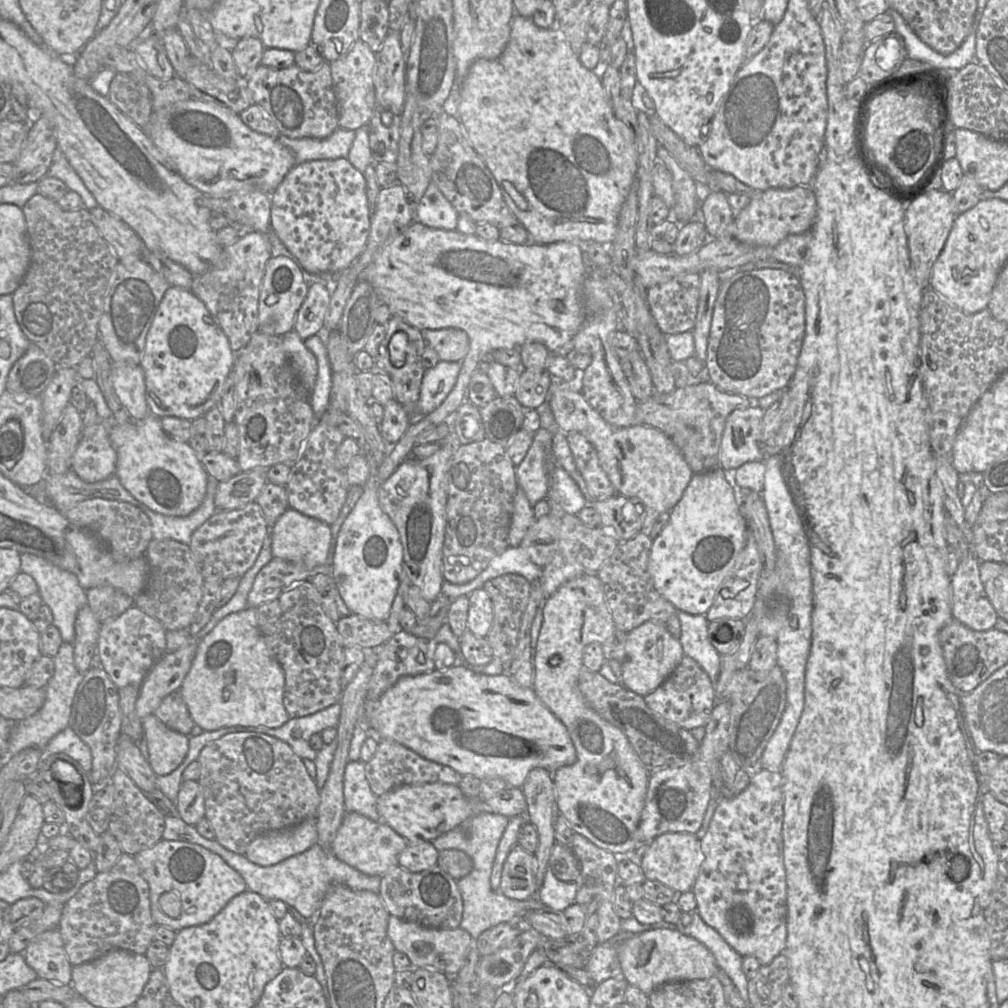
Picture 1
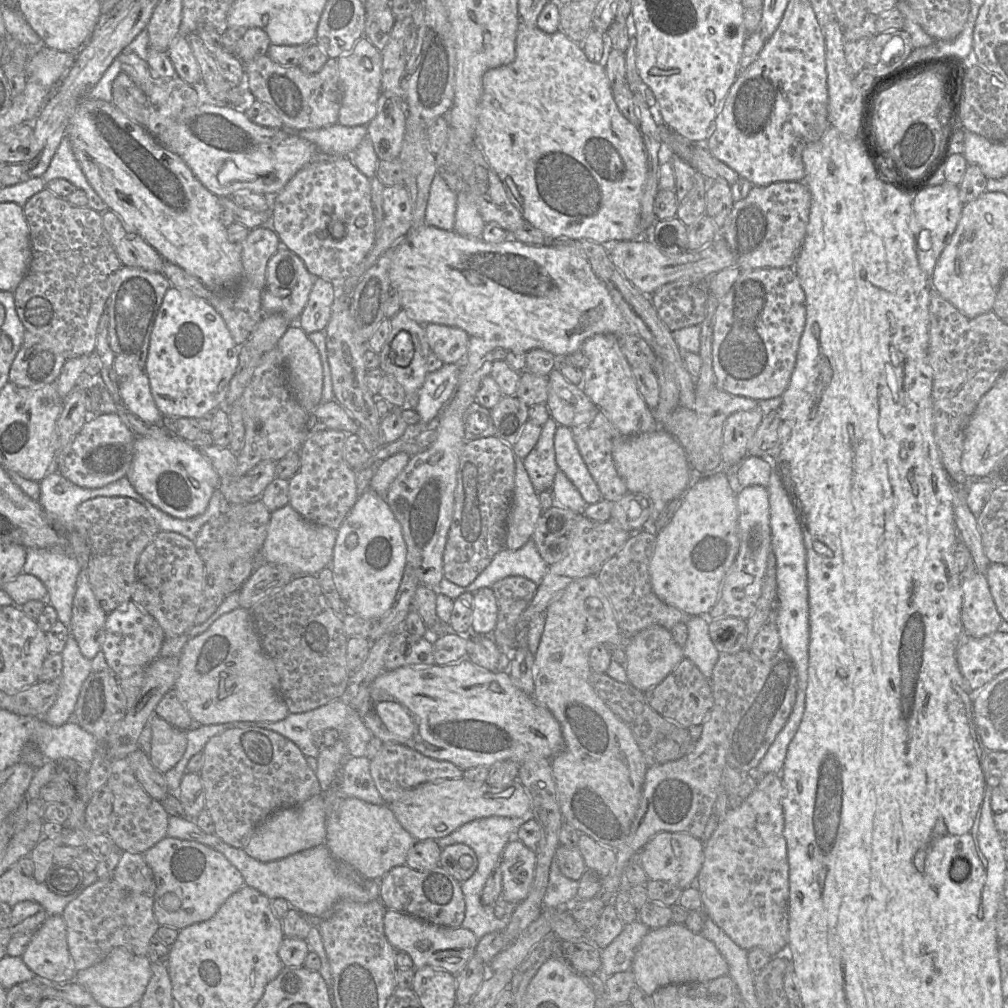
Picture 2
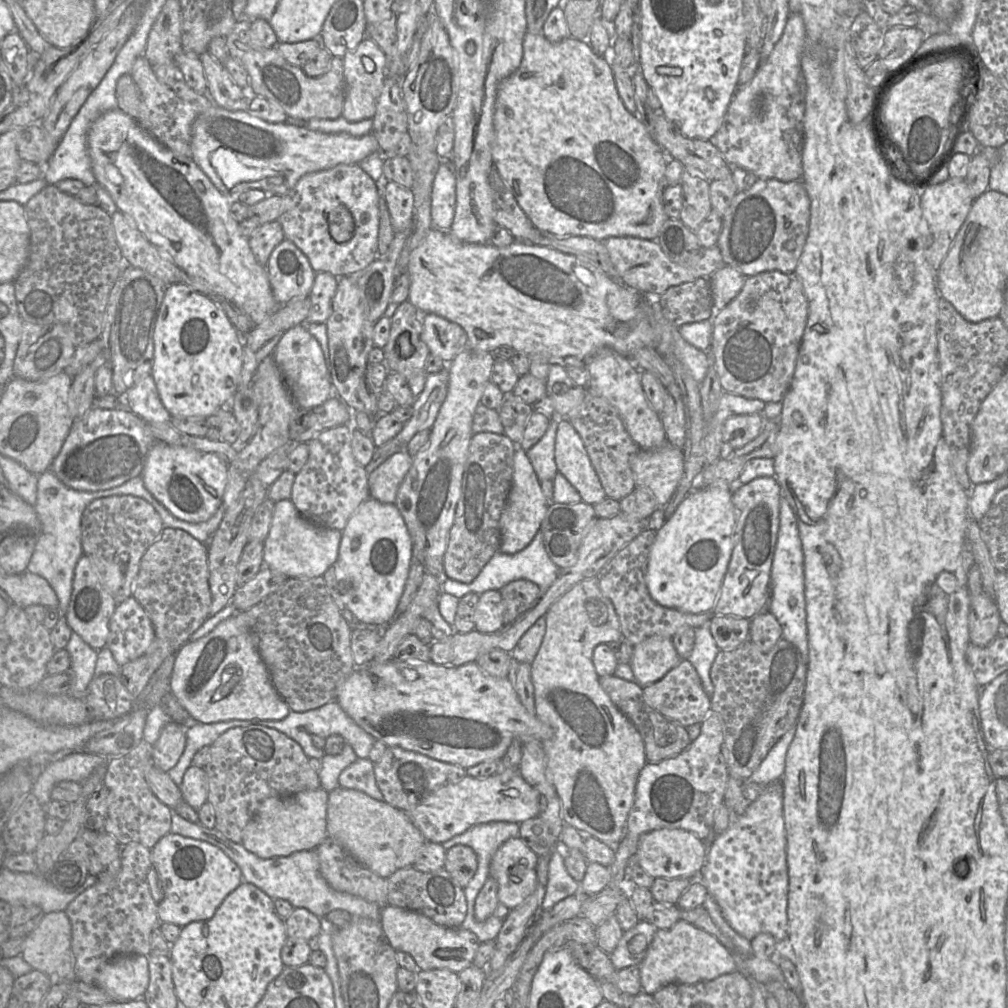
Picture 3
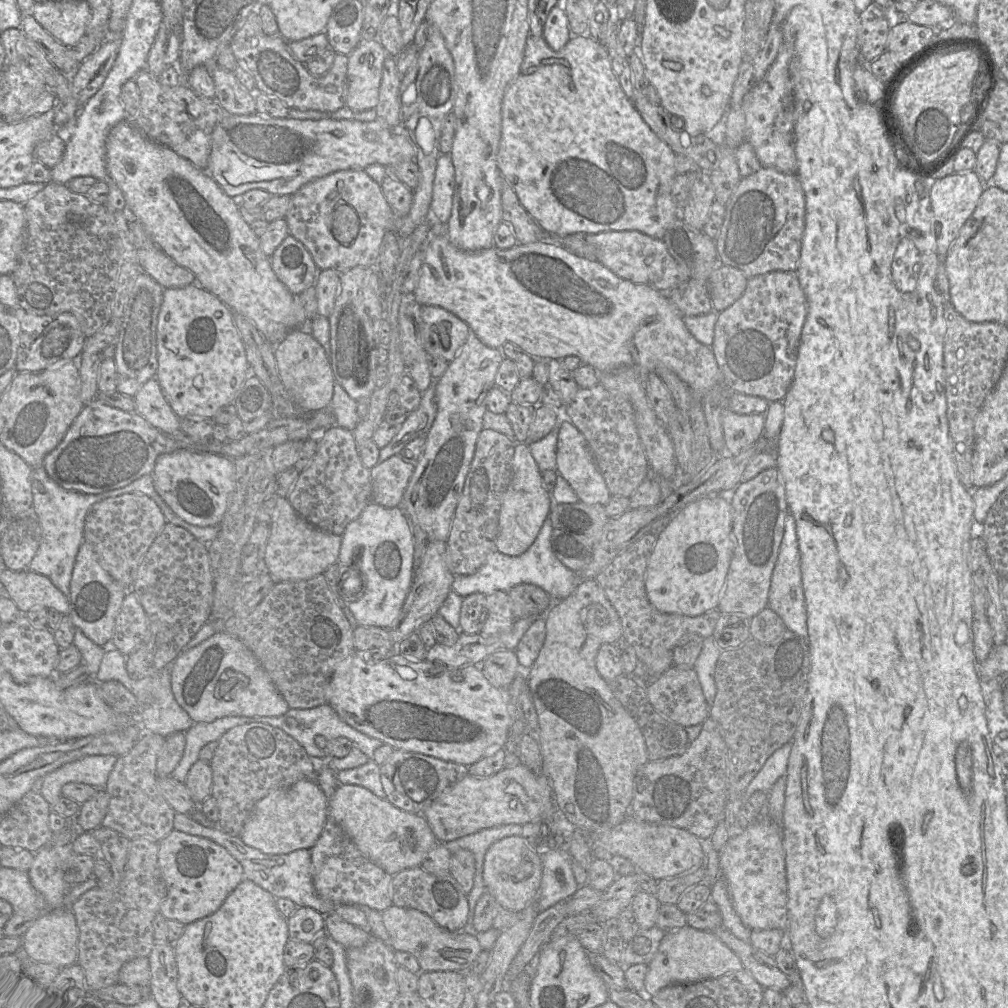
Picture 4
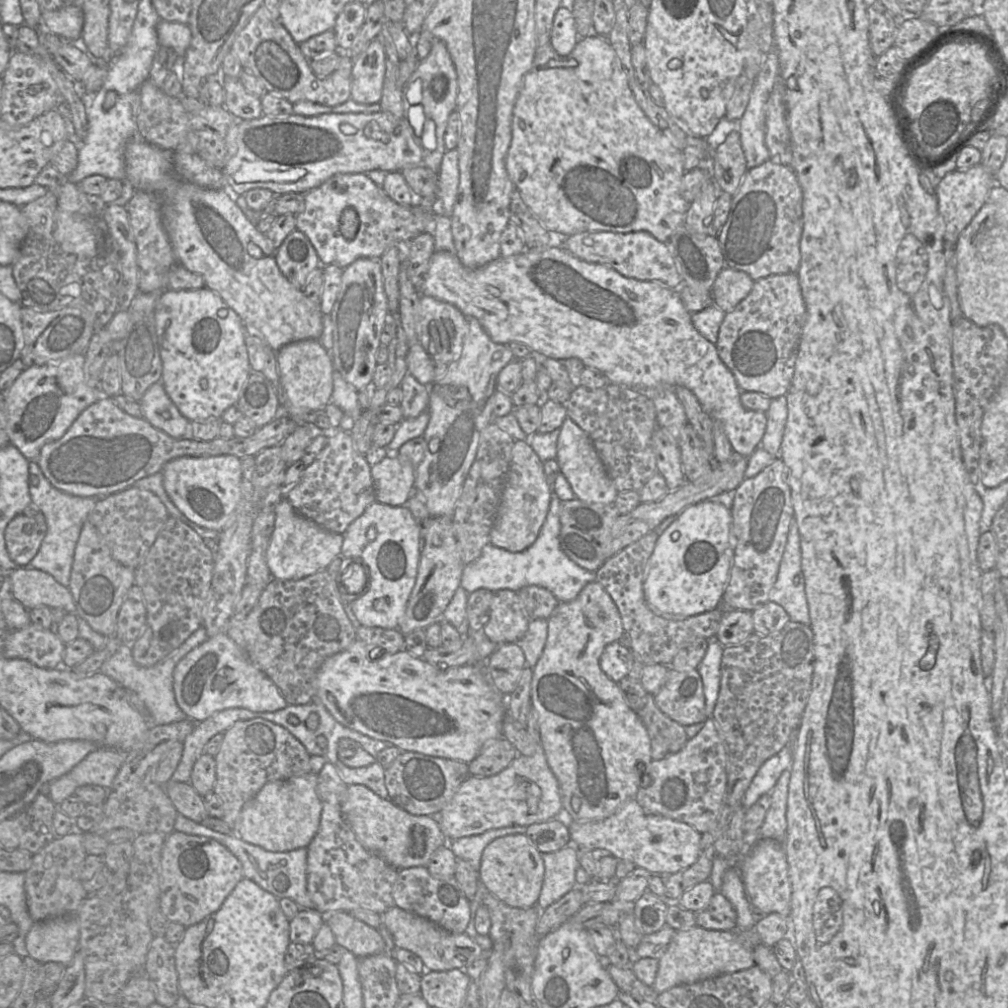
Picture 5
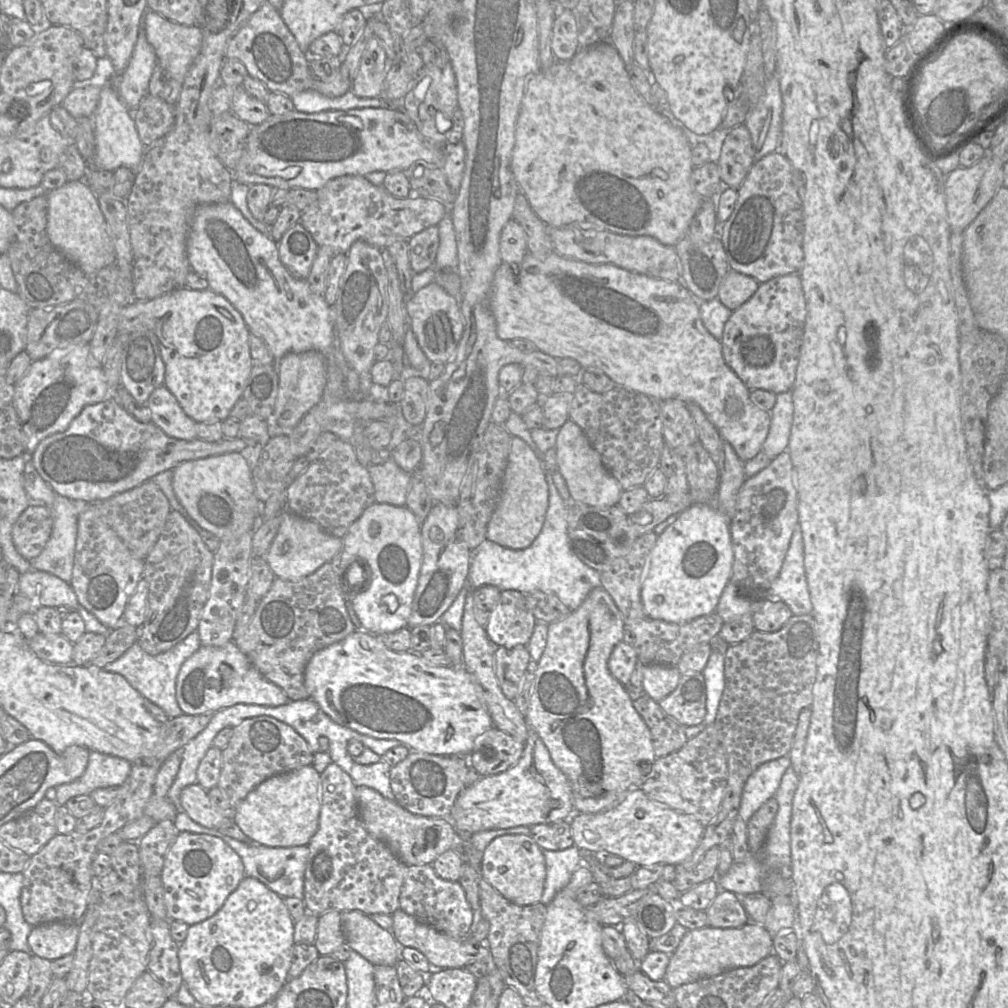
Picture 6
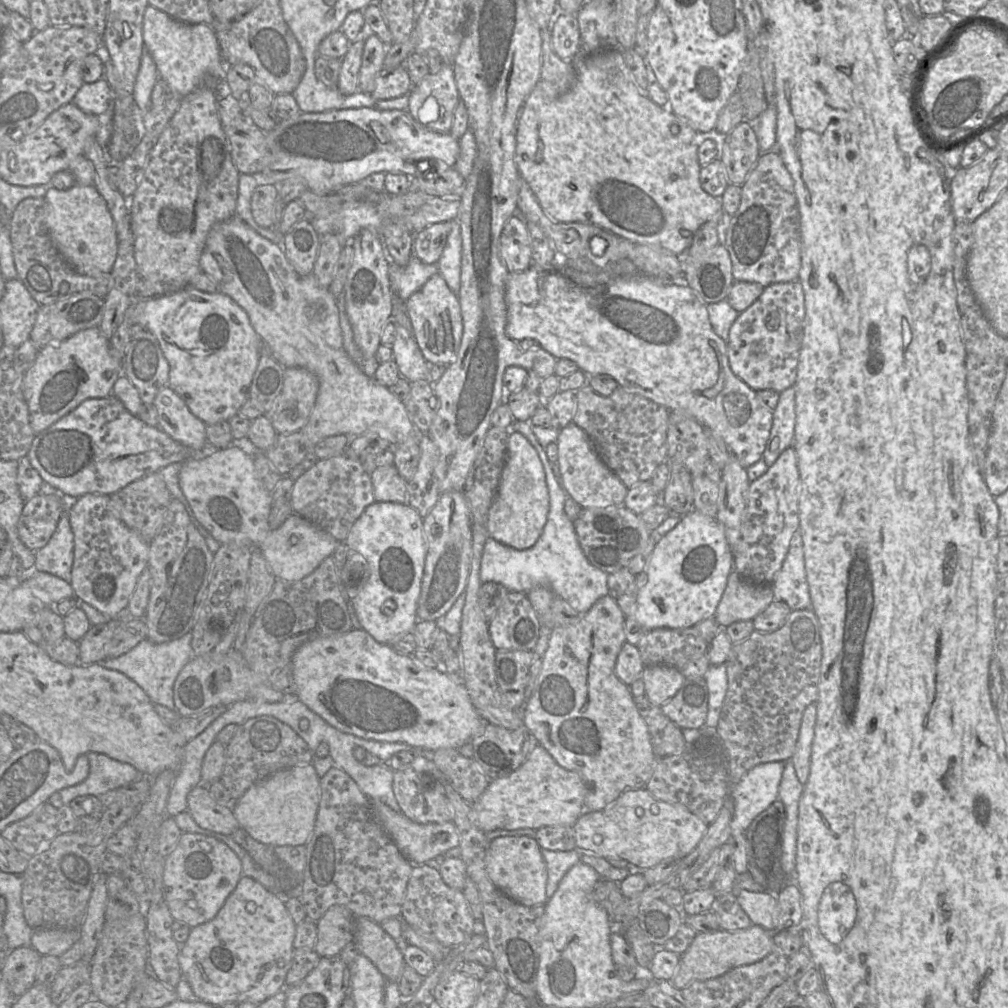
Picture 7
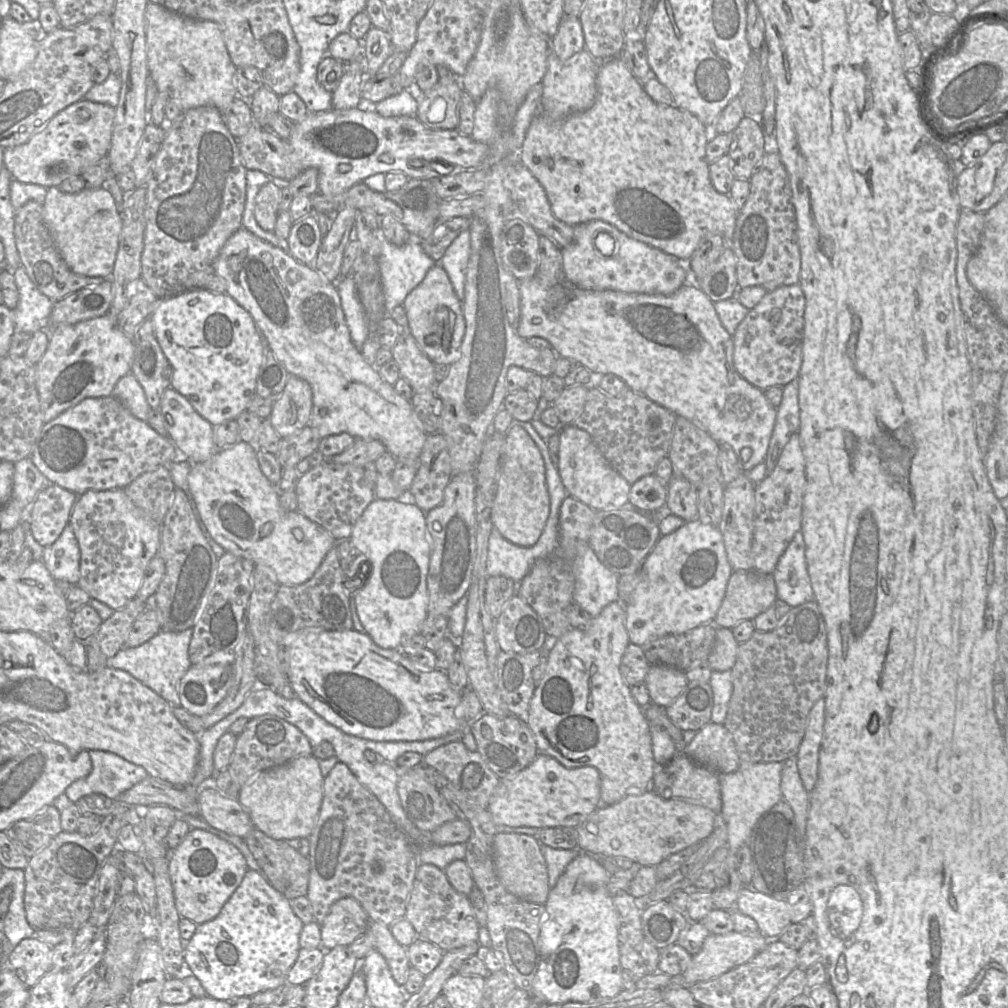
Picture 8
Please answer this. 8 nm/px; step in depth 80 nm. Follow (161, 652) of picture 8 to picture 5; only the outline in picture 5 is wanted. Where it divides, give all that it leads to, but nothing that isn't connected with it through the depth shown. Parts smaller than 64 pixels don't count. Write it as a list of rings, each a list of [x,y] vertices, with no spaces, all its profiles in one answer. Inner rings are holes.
[[[200,626],[177,649],[151,667],[138,666],[132,655],[132,646],[122,644],[118,650],[101,666],[99,672],[110,677],[125,689],[135,692],[151,714],[150,725],[164,725],[179,722],[187,718],[179,707],[174,693],[173,674],[178,662],[192,649],[208,639],[206,630]]]

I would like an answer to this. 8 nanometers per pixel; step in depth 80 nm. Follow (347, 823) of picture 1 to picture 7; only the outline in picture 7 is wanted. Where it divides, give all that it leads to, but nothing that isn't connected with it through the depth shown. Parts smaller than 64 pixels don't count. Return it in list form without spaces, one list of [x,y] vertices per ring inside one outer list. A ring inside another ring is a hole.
[[[372,800],[372,807],[376,820],[392,838],[401,853],[414,865],[425,864],[459,846],[460,836],[452,821],[421,824],[412,821],[402,812],[394,811],[378,800]]]

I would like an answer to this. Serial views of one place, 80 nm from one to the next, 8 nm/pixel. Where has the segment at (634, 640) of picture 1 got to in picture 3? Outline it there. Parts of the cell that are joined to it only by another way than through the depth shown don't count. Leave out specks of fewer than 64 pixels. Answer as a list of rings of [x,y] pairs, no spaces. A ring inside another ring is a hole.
[[[653,635],[634,645],[629,665],[636,682],[645,687],[662,679],[680,661],[671,638]]]

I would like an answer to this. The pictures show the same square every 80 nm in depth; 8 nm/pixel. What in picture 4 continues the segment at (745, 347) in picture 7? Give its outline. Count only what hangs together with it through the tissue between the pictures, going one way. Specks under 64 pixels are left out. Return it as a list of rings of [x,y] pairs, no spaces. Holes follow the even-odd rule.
[[[772,271],[748,279],[743,295],[730,307],[718,312],[712,350],[729,392],[783,401],[796,369],[802,328],[807,316],[807,302],[795,271]]]

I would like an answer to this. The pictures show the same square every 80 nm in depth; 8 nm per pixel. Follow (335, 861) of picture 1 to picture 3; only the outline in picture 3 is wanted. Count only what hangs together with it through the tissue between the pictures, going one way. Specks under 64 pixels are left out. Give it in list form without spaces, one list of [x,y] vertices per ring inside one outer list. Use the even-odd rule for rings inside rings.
[[[173,811],[171,832],[217,846],[240,867],[243,881],[254,884],[274,900],[287,900],[294,908],[305,908],[319,918],[325,918],[334,910],[345,910],[352,916],[372,920],[380,920],[381,918],[382,908],[376,903],[346,892],[336,891],[329,886],[320,872],[316,849],[297,851],[289,856],[263,859],[248,851],[242,843],[229,840],[216,828],[209,829],[200,823],[189,822]]]

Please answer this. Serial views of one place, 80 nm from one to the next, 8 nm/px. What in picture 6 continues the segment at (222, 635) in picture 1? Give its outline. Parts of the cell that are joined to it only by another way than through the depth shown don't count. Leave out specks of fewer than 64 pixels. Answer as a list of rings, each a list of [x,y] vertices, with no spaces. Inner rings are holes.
[[[233,641],[221,647],[201,646],[181,666],[176,680],[176,700],[184,714],[215,713],[236,704],[280,706],[288,701],[284,691],[267,680],[250,662]]]

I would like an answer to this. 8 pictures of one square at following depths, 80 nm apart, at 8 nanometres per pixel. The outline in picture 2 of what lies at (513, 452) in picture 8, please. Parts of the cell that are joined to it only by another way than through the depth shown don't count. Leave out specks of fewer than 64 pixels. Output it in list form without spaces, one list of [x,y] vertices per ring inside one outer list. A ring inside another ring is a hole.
[[[516,458],[515,487],[508,518],[506,548],[518,550],[530,539],[543,511],[523,460]]]

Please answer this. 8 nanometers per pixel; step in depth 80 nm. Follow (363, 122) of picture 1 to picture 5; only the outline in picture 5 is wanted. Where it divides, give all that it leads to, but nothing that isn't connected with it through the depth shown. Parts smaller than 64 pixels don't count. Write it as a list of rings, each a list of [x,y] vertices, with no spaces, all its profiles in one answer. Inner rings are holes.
[[[379,38],[353,59],[350,99],[359,104],[376,104],[382,97],[385,76],[384,46]]]

